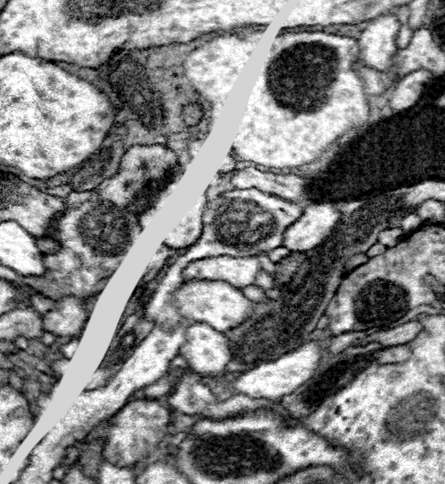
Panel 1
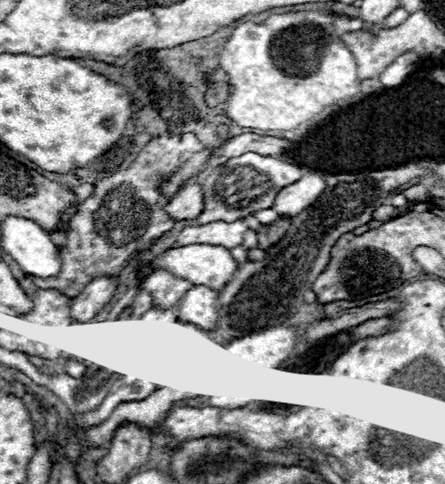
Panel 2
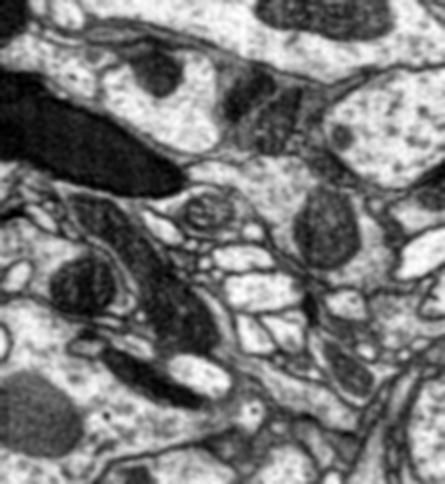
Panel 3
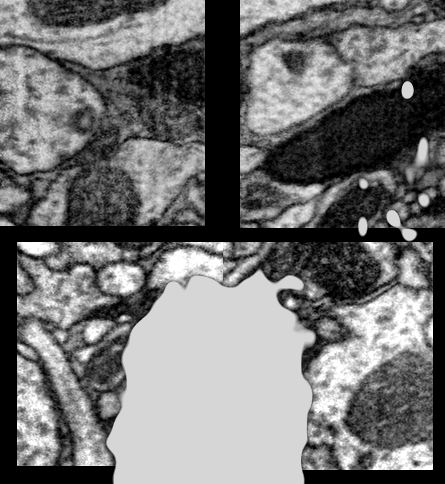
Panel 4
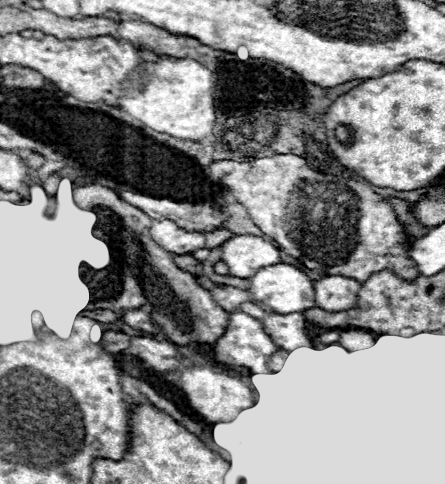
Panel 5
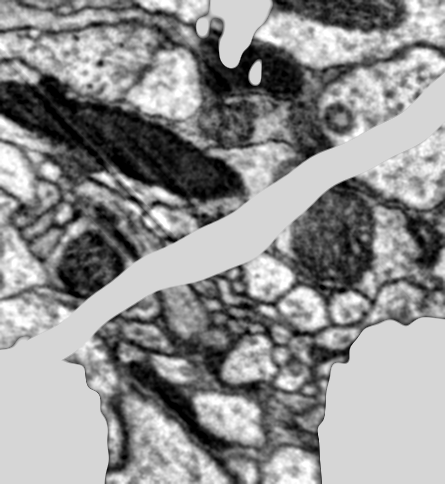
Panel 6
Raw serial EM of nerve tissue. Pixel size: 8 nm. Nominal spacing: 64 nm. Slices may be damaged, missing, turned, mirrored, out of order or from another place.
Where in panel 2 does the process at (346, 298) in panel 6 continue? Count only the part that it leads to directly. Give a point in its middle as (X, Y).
(97, 294)

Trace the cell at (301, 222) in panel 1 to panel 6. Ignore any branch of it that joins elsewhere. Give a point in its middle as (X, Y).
(166, 222)

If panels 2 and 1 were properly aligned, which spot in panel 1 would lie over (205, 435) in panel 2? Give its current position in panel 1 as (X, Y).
(225, 425)

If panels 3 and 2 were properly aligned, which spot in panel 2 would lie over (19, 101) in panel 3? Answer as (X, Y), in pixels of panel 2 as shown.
(428, 88)

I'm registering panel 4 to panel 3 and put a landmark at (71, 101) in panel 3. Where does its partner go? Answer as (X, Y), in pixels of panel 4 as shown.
(390, 86)

